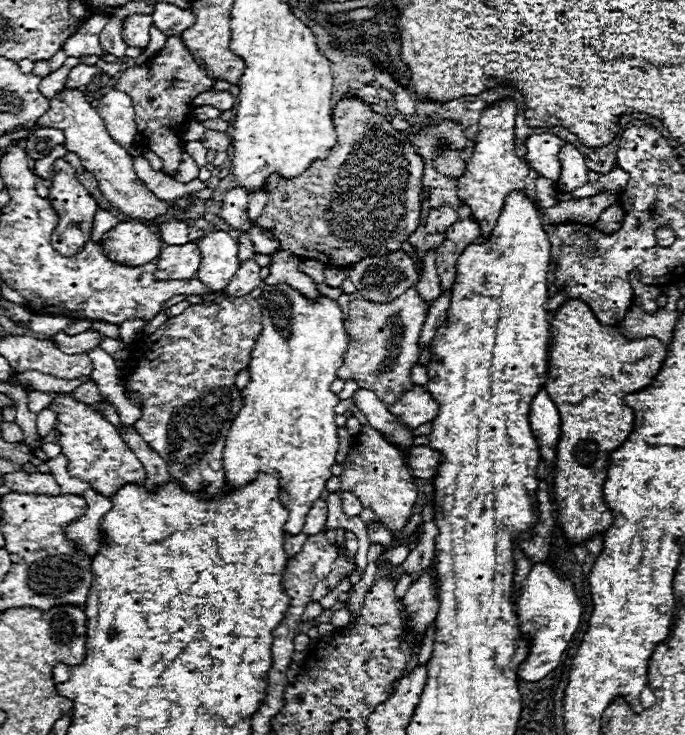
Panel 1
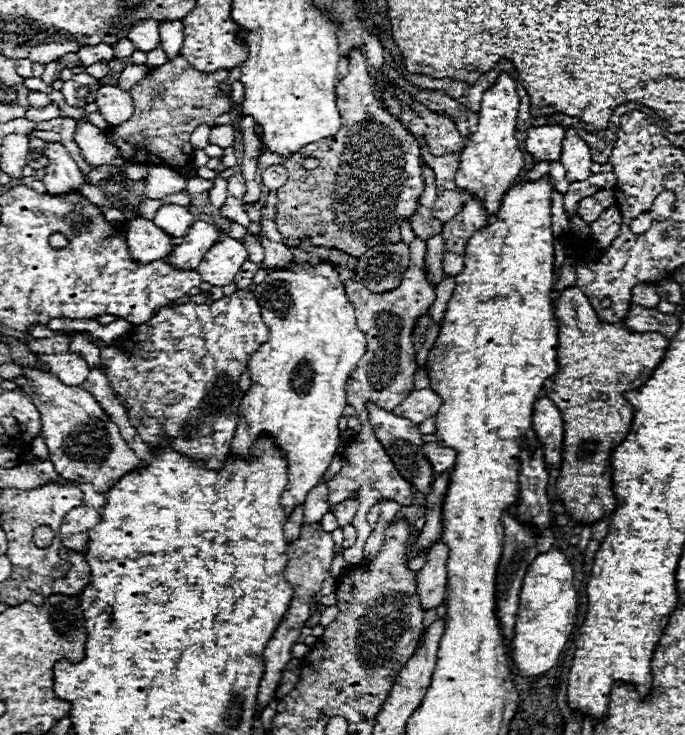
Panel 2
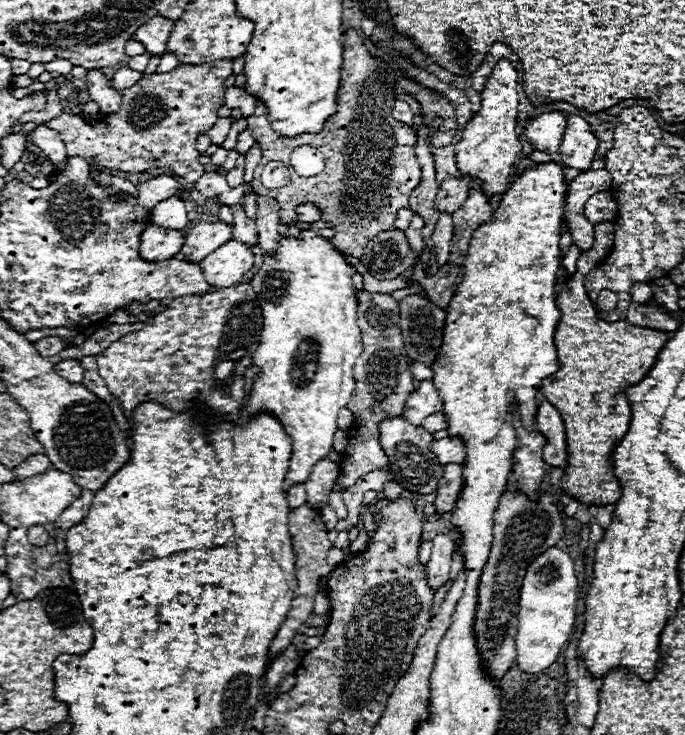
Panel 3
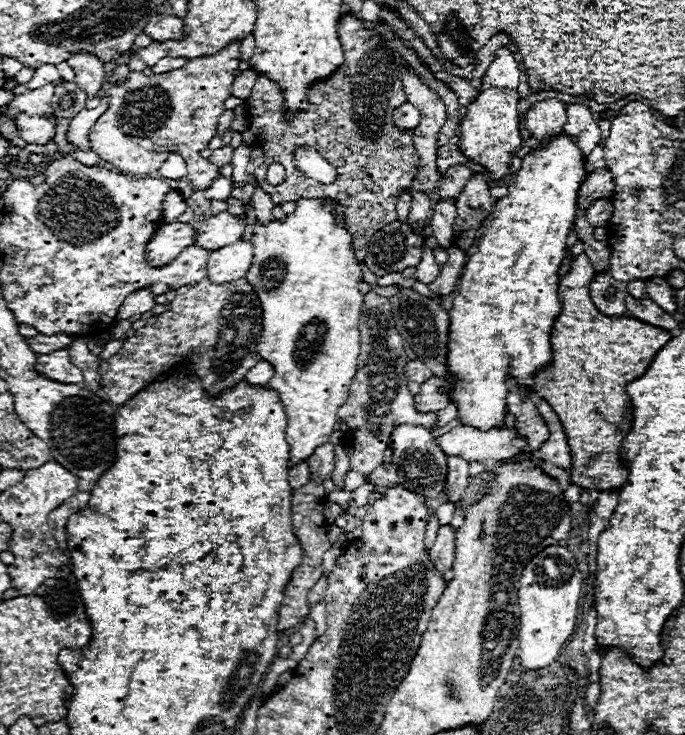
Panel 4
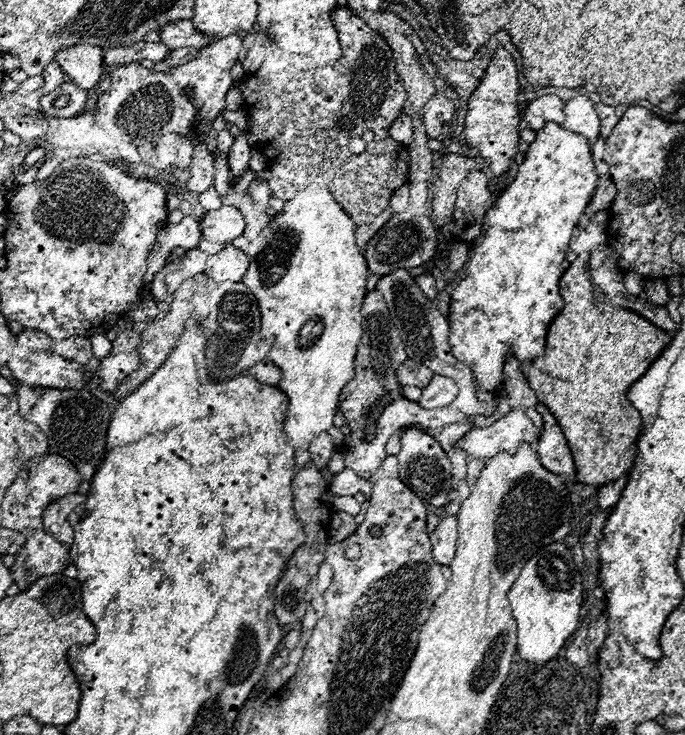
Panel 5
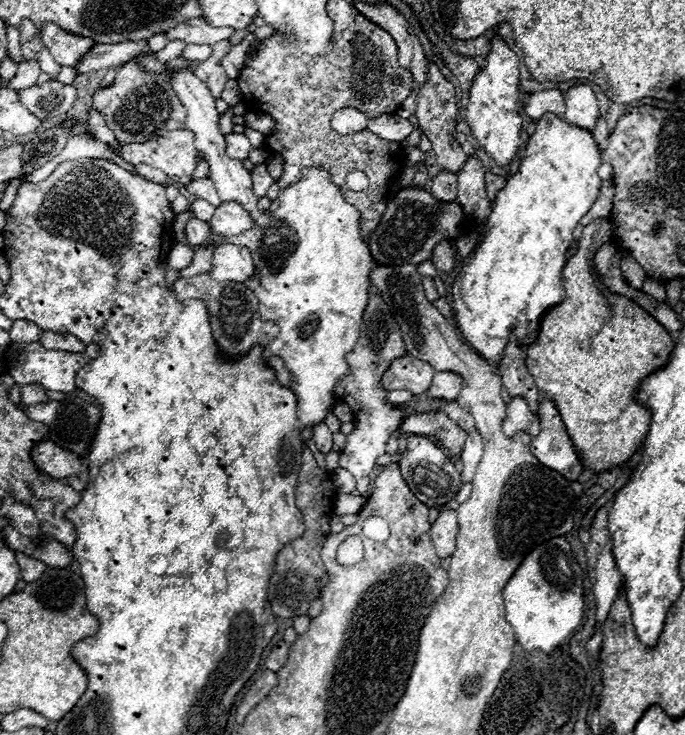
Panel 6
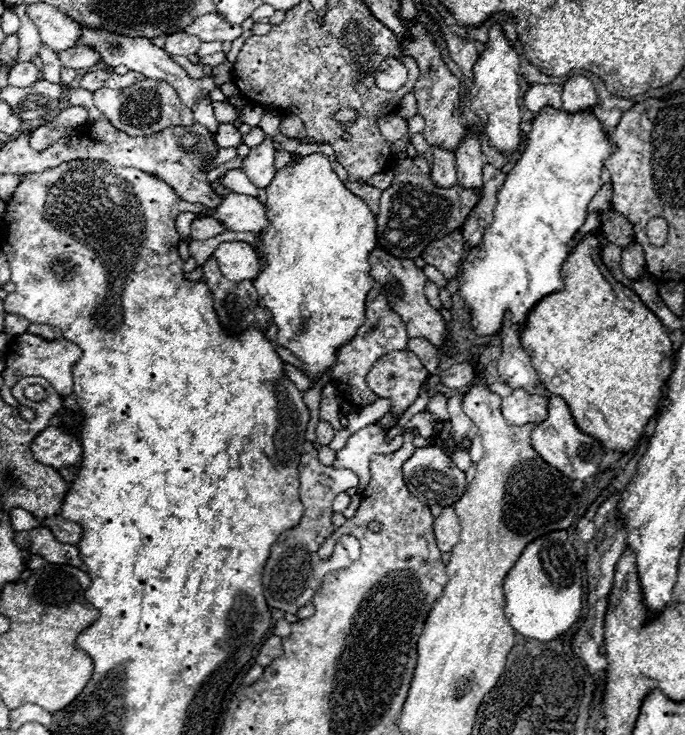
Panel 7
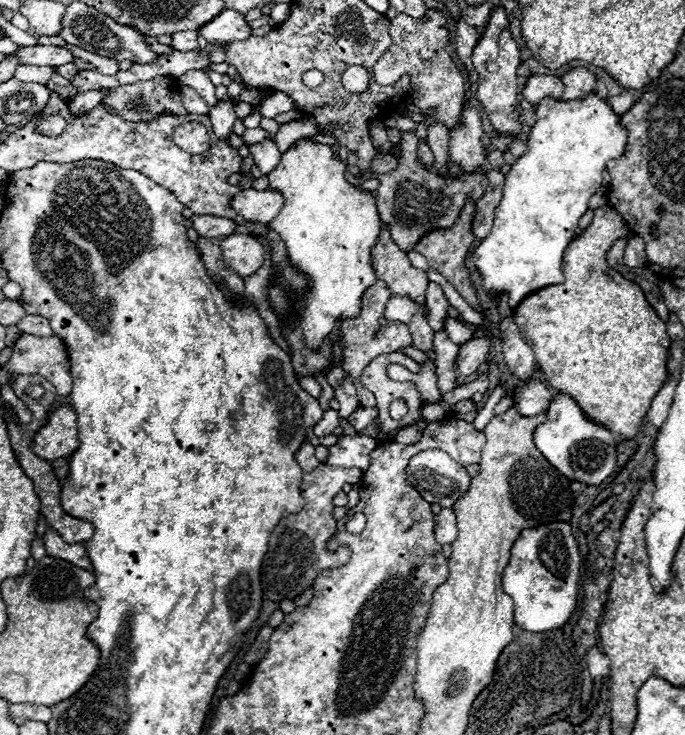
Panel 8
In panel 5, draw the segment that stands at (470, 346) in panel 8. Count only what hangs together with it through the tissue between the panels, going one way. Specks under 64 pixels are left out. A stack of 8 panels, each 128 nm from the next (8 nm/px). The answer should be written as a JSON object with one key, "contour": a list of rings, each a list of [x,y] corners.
{"contour":[[[434,374],[430,384],[422,390],[420,406],[422,408],[438,408],[438,406],[450,406],[450,402],[458,396],[458,386],[452,378]]]}

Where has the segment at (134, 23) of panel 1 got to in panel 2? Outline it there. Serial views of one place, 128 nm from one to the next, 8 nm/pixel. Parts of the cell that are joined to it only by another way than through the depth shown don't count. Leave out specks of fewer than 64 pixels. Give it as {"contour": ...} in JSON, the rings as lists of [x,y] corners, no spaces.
{"contour":[[[142,20],[134,24],[128,32],[128,40],[136,46],[136,50],[150,52],[160,46],[160,32],[156,20]]]}

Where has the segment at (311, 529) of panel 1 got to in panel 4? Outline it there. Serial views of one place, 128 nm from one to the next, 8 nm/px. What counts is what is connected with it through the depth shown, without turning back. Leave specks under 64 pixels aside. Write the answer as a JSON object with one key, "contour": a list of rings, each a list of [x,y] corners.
{"contour":[[[324,442],[324,446],[318,446],[318,450],[314,450],[314,454],[308,458],[308,466],[310,476],[316,480],[324,480],[326,476],[330,476],[334,468],[334,444]]]}

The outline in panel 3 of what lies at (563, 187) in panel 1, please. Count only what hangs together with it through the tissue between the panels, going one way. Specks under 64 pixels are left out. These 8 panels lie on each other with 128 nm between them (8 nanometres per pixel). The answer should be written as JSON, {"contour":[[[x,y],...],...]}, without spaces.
{"contour":[[[566,114],[568,126],[564,130],[564,138],[560,144],[560,154],[562,154],[562,164],[568,168],[578,168],[578,170],[588,170],[596,148],[598,148],[598,138],[590,130],[590,124],[580,116],[580,114]]]}

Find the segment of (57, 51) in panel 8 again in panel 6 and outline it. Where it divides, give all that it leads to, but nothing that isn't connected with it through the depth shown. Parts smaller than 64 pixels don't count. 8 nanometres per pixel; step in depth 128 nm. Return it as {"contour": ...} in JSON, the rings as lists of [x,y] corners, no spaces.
{"contour":[[[146,40],[120,42],[120,44],[94,44],[92,50],[88,50],[82,56],[82,62],[78,62],[76,72],[84,74],[84,72],[102,70],[102,68],[118,68],[144,50],[150,50]]]}

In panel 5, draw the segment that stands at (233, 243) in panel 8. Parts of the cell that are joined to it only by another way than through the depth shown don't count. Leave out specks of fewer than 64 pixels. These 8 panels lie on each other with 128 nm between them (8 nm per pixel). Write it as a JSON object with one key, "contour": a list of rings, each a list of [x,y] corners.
{"contour":[[[228,244],[228,246],[226,246],[224,250],[220,250],[216,256],[210,256],[210,258],[206,260],[206,270],[204,270],[204,272],[206,272],[212,280],[216,280],[216,282],[224,282],[224,280],[240,282],[242,276],[246,274],[248,264],[250,264],[248,256],[246,256],[240,248]]]}

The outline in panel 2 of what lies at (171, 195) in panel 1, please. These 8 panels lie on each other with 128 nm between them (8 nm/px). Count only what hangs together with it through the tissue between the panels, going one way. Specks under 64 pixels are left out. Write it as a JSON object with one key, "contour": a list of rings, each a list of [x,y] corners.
{"contour":[[[196,176],[196,178],[190,178],[190,180],[188,180],[186,192],[190,192],[190,194],[196,194],[196,192],[208,192],[208,190],[212,190],[212,186],[214,186],[214,180],[206,180],[206,178]]]}

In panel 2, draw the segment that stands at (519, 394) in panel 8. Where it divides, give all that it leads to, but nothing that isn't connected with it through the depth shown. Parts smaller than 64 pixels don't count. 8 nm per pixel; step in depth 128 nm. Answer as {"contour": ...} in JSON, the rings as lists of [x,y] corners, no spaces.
{"contour":[[[428,442],[422,448],[424,448],[424,454],[428,456],[428,460],[430,460],[436,476],[456,464],[456,450],[454,448],[440,446],[438,442]]]}

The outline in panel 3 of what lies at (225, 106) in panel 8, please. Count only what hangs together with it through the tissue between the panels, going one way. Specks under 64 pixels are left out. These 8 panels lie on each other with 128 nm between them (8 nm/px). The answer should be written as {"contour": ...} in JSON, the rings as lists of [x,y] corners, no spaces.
{"contour":[[[240,154],[238,160],[236,160],[236,166],[232,170],[228,170],[228,174],[226,174],[226,180],[228,180],[228,184],[232,188],[244,184],[244,180],[242,180],[242,176],[244,176],[244,160],[246,160],[246,154]]]}

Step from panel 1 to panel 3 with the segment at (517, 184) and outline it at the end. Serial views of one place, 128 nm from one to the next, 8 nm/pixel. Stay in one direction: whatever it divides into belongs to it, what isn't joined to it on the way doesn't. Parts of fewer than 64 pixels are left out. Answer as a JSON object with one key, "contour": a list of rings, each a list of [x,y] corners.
{"contour":[[[498,60],[488,76],[482,90],[482,108],[470,118],[462,130],[462,138],[456,144],[456,164],[462,174],[482,180],[482,190],[490,198],[492,194],[502,194],[514,172],[514,162],[522,150],[516,136],[516,116],[518,116],[518,94],[516,94],[518,70],[508,60]]]}

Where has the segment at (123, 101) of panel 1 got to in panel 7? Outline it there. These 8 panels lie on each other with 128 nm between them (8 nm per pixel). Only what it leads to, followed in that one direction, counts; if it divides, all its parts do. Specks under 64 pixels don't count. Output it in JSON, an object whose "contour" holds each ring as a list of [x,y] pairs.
{"contour":[[[36,2],[26,8],[26,16],[36,24],[40,32],[40,40],[50,46],[54,52],[76,46],[76,38],[80,34],[78,24],[58,8]]]}

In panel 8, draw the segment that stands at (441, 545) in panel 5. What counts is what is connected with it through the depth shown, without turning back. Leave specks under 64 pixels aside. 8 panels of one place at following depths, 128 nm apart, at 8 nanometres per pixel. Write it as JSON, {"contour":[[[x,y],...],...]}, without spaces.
{"contour":[[[442,508],[440,514],[436,514],[434,534],[440,544],[452,544],[456,540],[458,528],[456,528],[456,516],[454,516],[452,508]]]}

